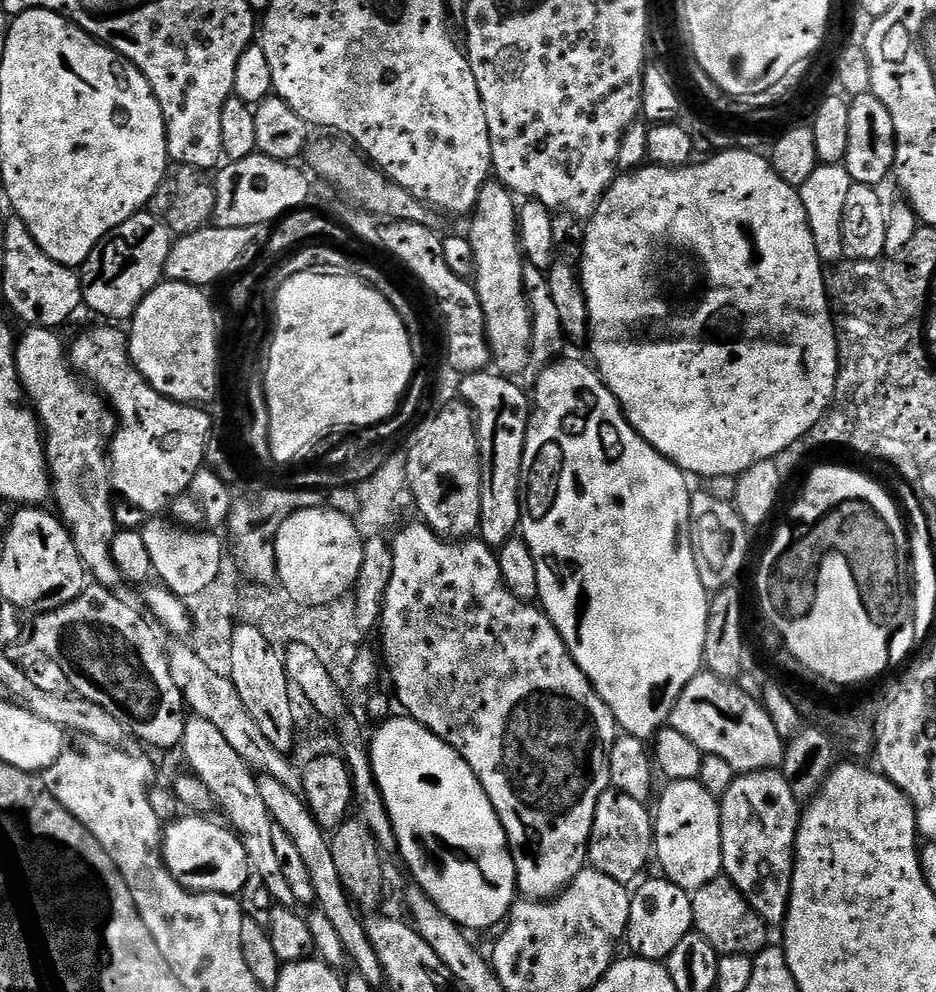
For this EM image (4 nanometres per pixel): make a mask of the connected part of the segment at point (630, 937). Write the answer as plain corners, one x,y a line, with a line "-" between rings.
666,878
659,879
648,881
645,879
639,885
641,888
632,892
626,944
632,947
630,952
633,956
664,962
674,950
674,946
678,946
678,942
682,942
682,938
686,938
686,934
693,931
694,925
692,898
689,892
682,890
677,884
672,884

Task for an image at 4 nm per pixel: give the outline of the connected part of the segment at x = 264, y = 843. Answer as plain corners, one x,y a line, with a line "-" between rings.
189,715
184,721
184,742
182,753
188,759
191,775
197,776
210,790
212,799
224,810
227,823
238,833
248,851
248,859
255,871
266,882
273,901
280,906
296,904
294,894
290,890
290,882
282,874
282,862
278,862
278,853
274,851
274,834
276,828
272,823
270,810
266,810
266,802
262,802
260,781
254,775
248,763
234,751
234,746
226,742
226,734
214,726
214,722
206,722
206,718

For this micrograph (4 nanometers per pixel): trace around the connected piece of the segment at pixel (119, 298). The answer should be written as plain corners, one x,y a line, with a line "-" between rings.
141,210
122,226
110,230
102,242
94,246
90,258
79,269
80,294
85,309
105,316
105,321
131,321
142,298
150,294
164,280
166,258
172,249
173,235
163,219
151,216
151,211

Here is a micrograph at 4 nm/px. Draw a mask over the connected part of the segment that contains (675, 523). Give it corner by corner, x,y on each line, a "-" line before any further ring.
565,358
557,359
542,370
534,391
534,407
530,412
528,433
526,434
526,446
524,447
524,457
522,458
522,474
520,475
522,499
520,502
520,526
518,532
526,542
526,546
530,546
530,554
534,554
534,567
538,570
539,607
552,619
552,624
558,630
558,634
561,638
566,642
566,646
570,650
574,662
583,670
590,683
596,687
596,693
606,702
606,706
611,710
612,717
615,718
617,725
619,725
627,735
637,736
639,740
648,742
655,737
656,733
659,732
661,728
669,723
672,707
678,702
682,690
705,667
704,647
706,646
706,628
710,593
708,589
702,586
702,578
698,574
698,566
696,565
696,559
694,558
694,550
692,549
692,531
690,530
690,502
692,501
692,492
690,491
690,487
688,488
689,477
685,475
678,465
667,460
658,449
646,443
646,441
633,430
631,422
624,417
624,412
620,408
619,402
614,398
614,394
604,385
603,380
600,379
600,373
596,371
591,363
583,364
580,360
564,359

